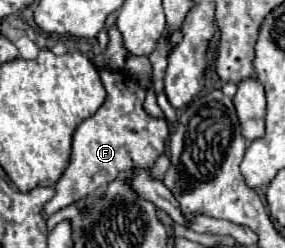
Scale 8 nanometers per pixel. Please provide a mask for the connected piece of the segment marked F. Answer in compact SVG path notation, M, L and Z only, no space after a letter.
M101 70L101 80L107 90L107 98L101 108L87 120L83 120L73 132L73 146L69 164L57 180L55 196L43 206L41 214L51 216L57 210L81 202L89 196L95 196L97 190L103 190L111 184L119 174L129 172L131 168L151 168L155 160L165 152L165 144L169 138L169 126L163 118L153 118L143 110L145 90L135 86L135 82L123 74L113 70Z

